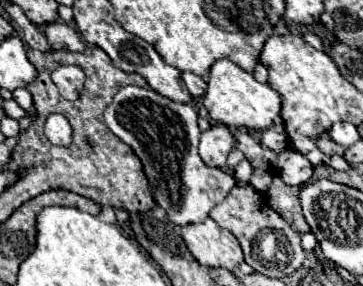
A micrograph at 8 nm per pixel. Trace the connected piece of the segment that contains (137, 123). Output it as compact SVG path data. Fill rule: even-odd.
M124 86L106 108L104 120L108 128L140 156L154 198L174 224L186 226L202 222L208 218L208 212L226 198L232 186L236 186L234 174L210 168L200 158L200 128L194 106L174 102L150 88Z

